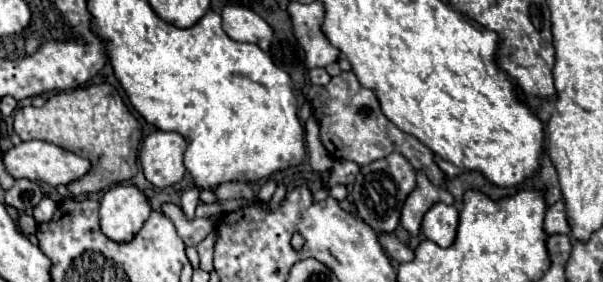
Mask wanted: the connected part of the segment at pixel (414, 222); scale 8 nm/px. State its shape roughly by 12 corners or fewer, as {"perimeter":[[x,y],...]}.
{"perimeter":[[423,172],[401,210],[401,224],[419,236],[425,212],[437,202],[453,202]]}

